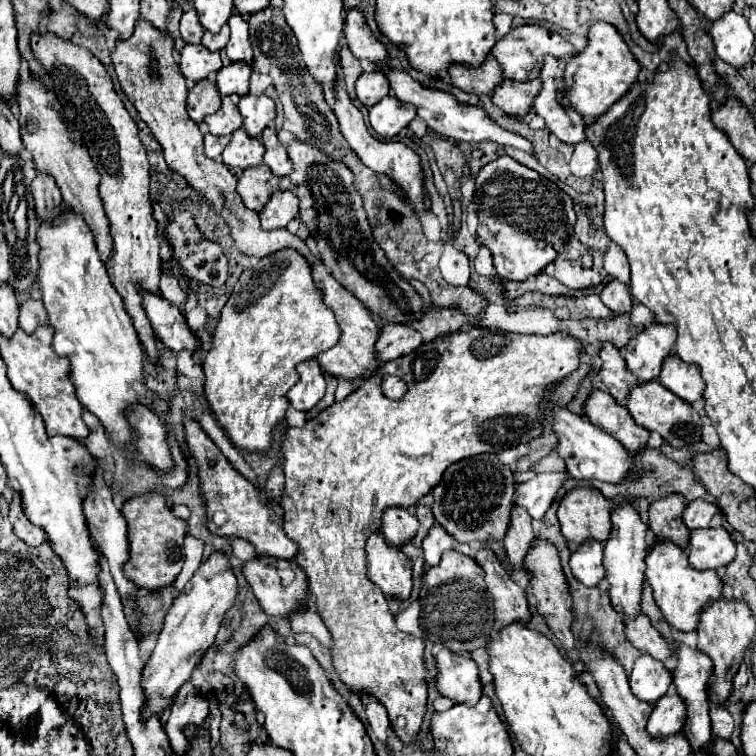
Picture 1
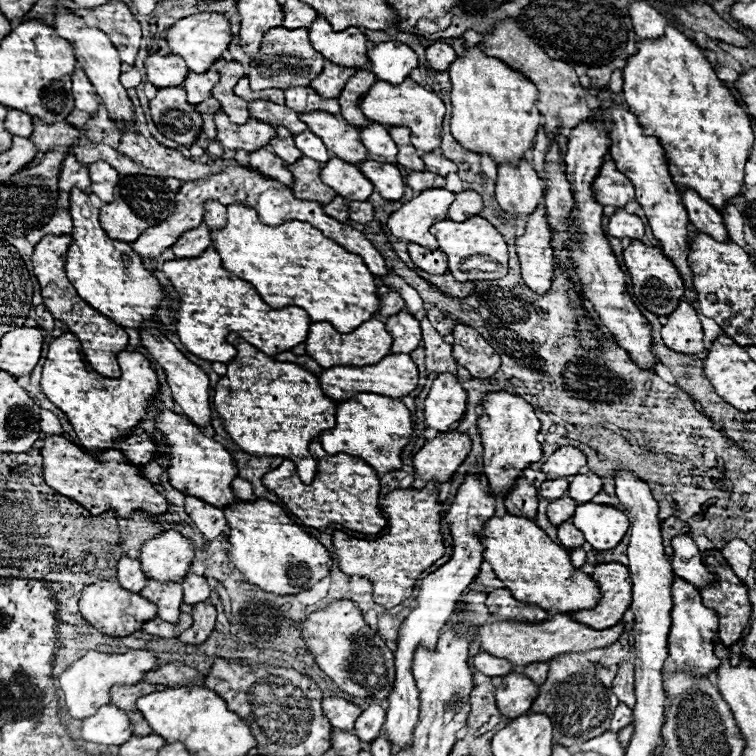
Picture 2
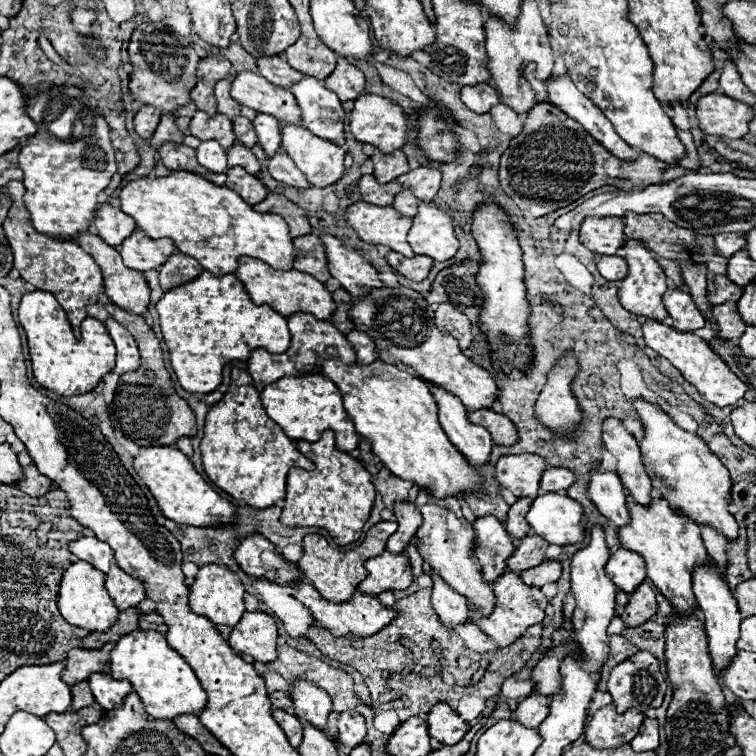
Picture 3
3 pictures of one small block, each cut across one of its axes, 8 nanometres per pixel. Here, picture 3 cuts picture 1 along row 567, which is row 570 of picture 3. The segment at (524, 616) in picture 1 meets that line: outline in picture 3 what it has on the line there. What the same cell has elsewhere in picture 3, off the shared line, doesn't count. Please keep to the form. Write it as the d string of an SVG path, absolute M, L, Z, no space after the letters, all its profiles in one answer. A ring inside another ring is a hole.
M482 516L474 520L474 556L482 566L482 576L494 582L506 568L506 558L512 556L514 542L508 538L504 524L494 516Z

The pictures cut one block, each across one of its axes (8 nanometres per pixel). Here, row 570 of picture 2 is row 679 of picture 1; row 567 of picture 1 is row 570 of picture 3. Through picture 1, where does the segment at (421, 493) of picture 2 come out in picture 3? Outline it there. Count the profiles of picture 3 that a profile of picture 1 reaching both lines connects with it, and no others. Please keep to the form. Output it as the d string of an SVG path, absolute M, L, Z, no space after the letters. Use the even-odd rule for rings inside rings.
M378 522L374 524L368 532L366 532L366 538L364 542L356 548L356 550L350 550L348 554L342 554L338 550L334 550L328 540L320 534L308 534L302 542L302 548L304 548L304 554L302 558L298 560L298 568L300 572L304 574L304 578L308 578L314 588L320 592L322 598L330 600L330 602L346 602L350 600L352 592L356 590L356 586L366 578L366 568L364 568L364 562L368 558L374 558L374 556L380 556L384 550L386 550L386 540L390 538L390 534L394 534L398 528L396 522Z

